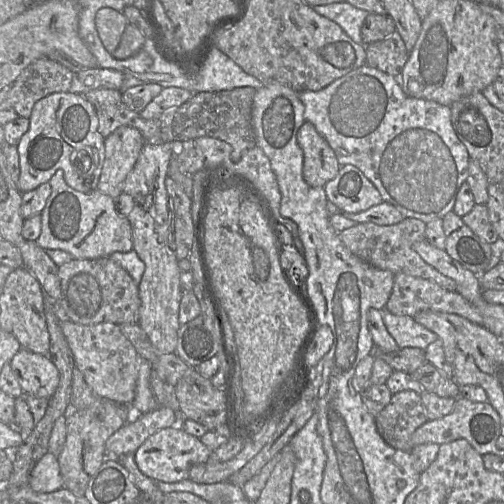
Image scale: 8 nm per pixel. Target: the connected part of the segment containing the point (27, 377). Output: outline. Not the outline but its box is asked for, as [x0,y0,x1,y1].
[9,348,59,400]

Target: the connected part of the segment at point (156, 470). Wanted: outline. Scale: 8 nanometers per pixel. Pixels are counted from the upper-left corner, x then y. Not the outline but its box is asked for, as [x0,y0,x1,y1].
[133,426,211,483]

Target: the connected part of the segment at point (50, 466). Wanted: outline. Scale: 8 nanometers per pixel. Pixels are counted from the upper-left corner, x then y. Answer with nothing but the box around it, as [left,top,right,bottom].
[28,451,63,493]

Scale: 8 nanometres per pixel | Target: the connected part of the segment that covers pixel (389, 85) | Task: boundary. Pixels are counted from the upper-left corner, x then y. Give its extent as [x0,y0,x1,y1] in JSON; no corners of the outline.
[298,64,469,224]

